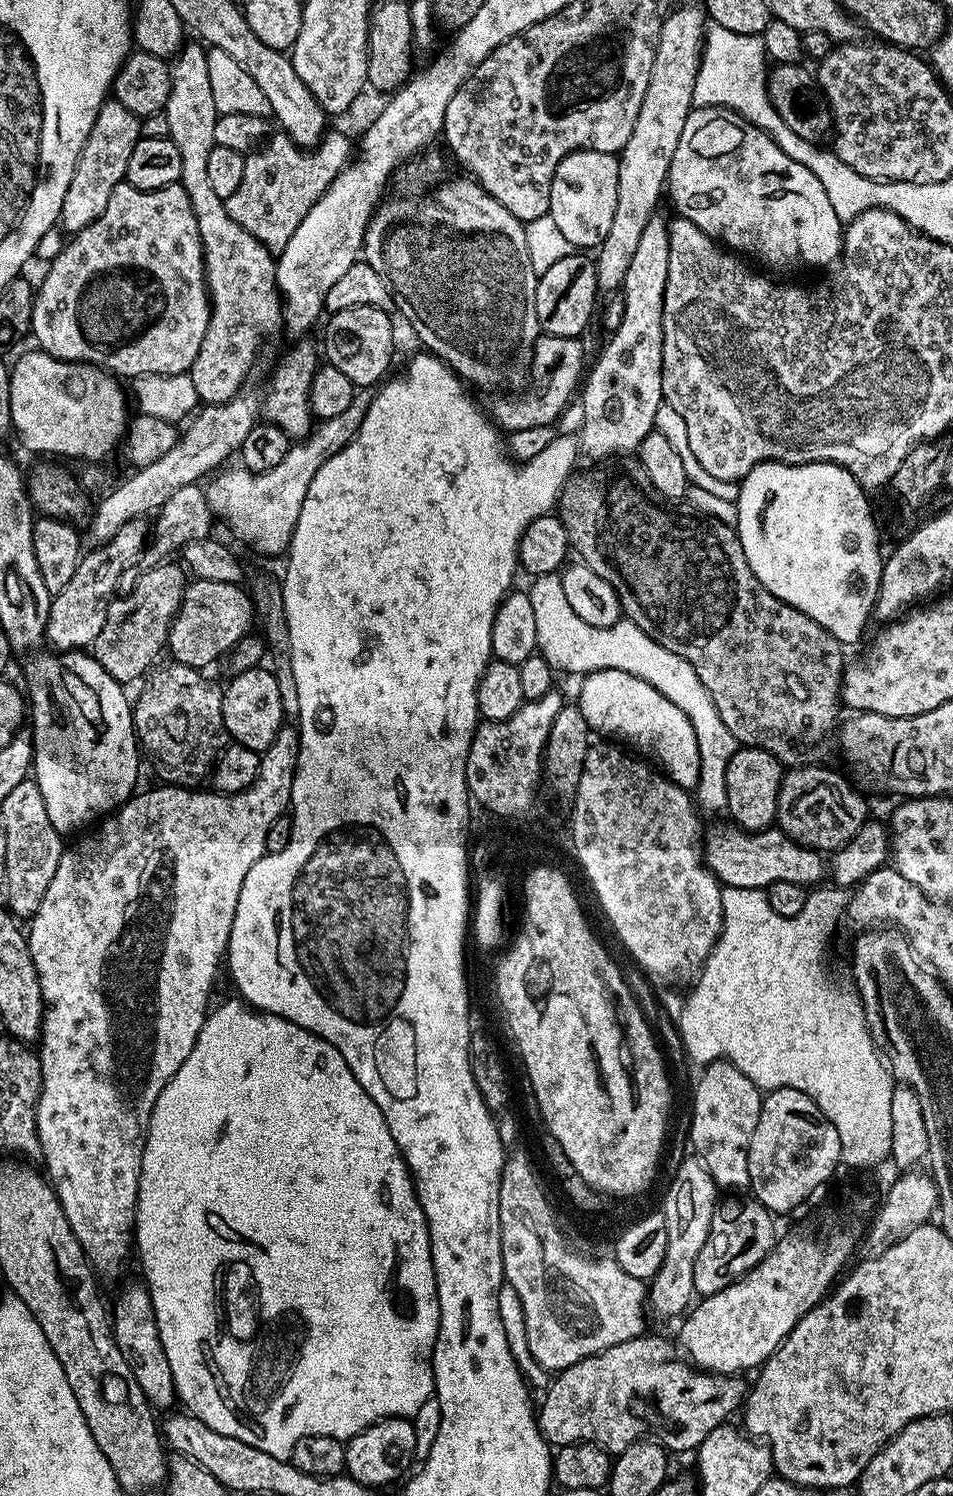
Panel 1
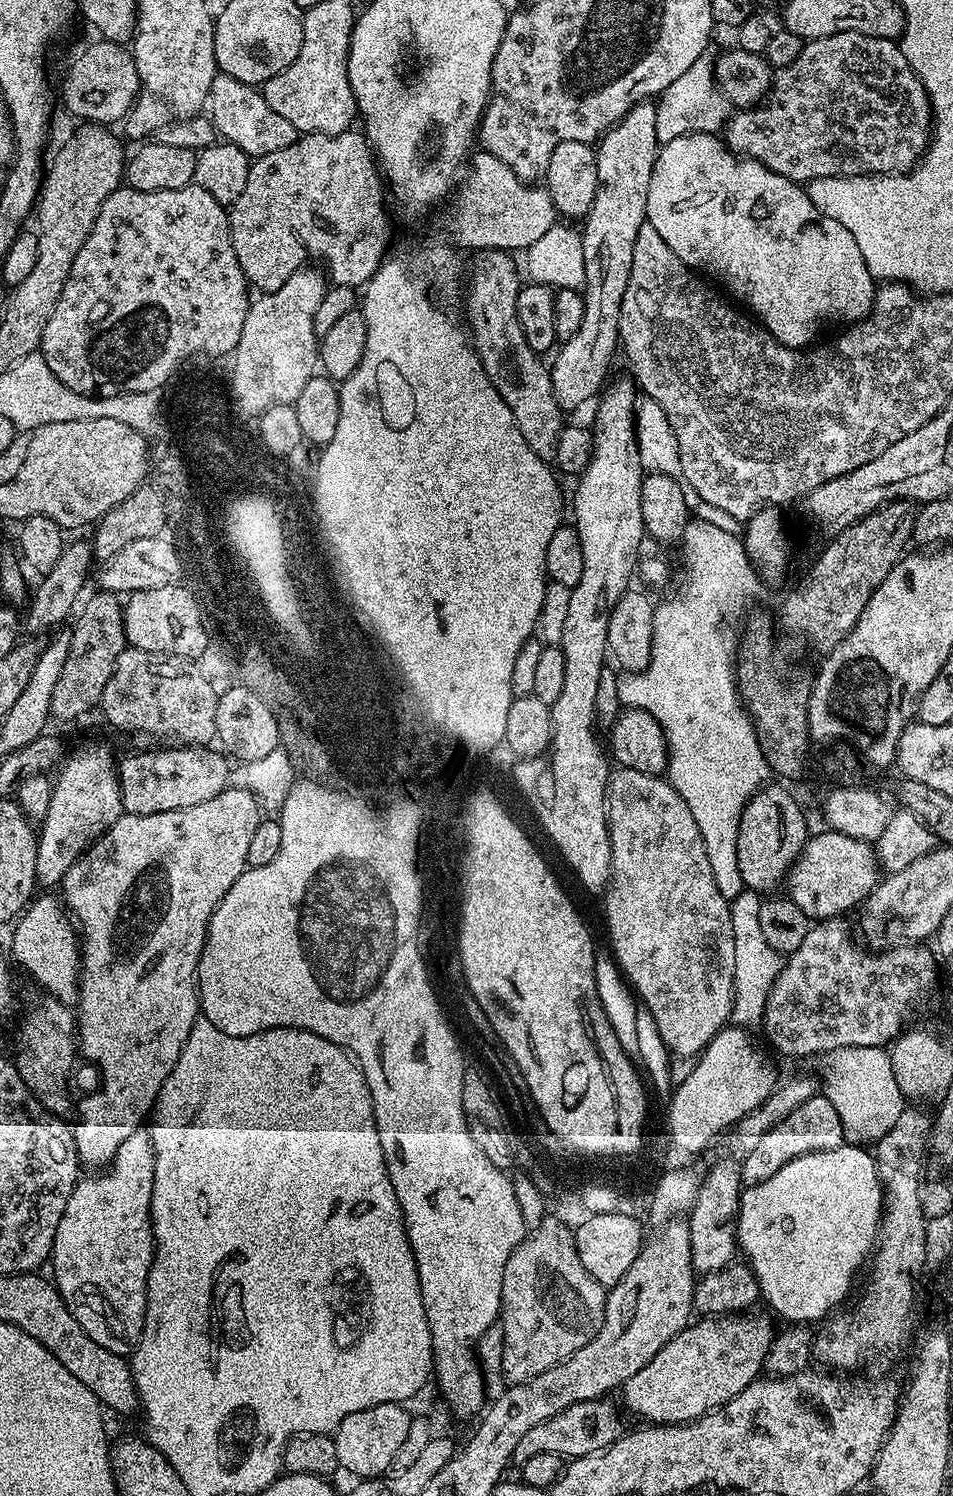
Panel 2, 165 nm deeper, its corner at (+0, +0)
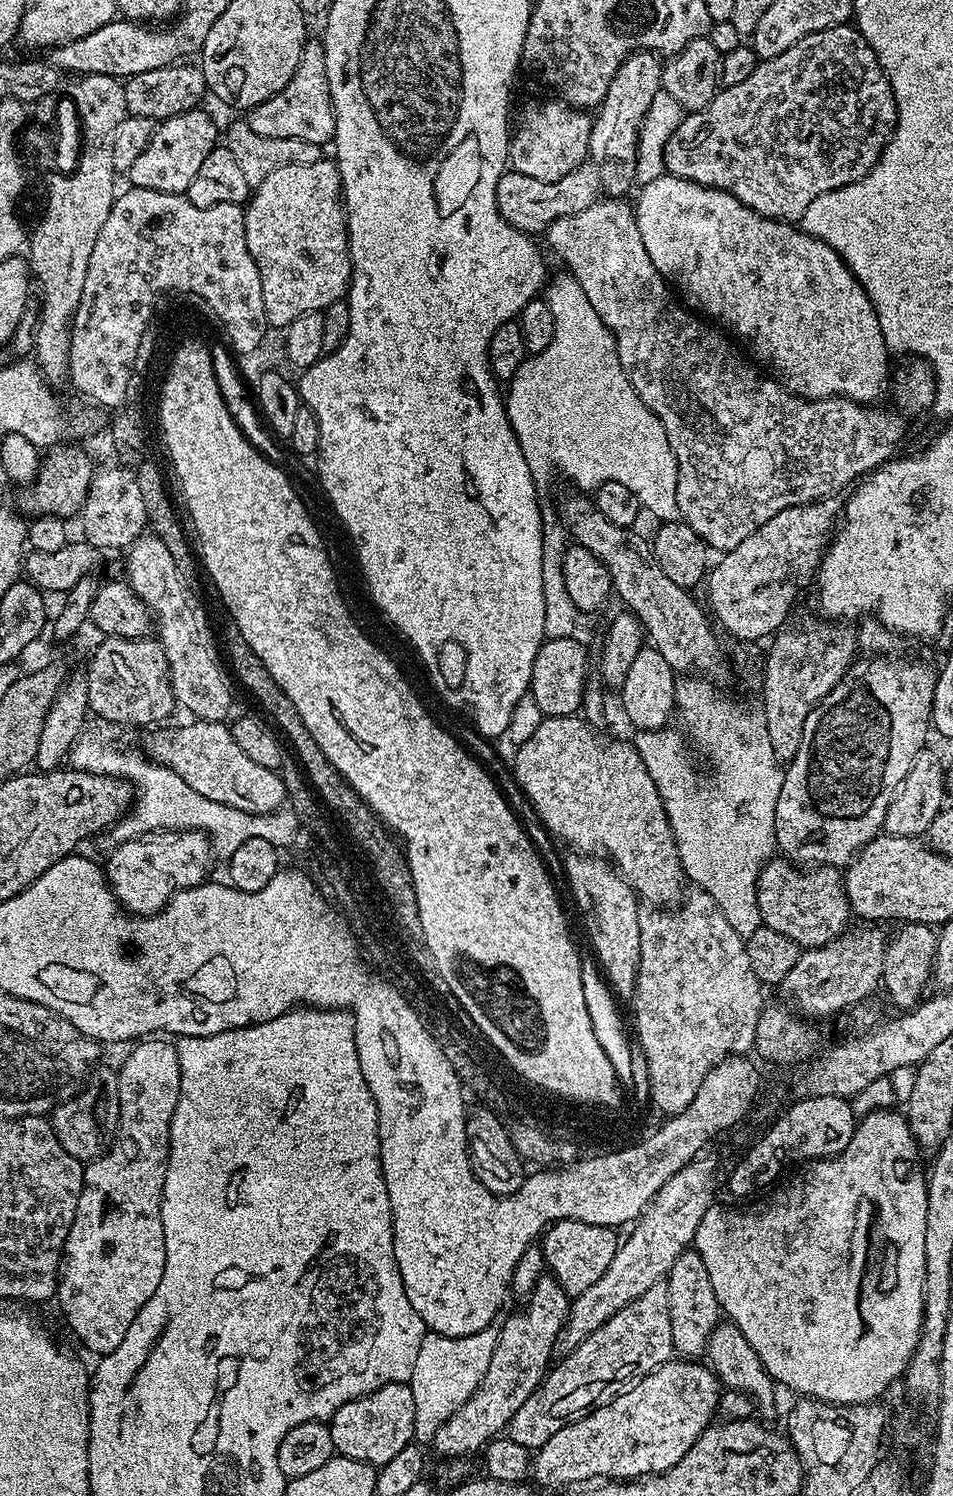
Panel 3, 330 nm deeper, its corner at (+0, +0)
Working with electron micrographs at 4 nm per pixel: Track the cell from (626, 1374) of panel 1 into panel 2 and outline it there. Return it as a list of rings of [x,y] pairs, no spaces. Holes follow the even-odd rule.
[[[601,1398],[599,1400],[586,1400],[574,1402],[574,1406],[566,1406],[554,1418],[534,1426],[534,1430],[528,1431],[514,1446],[512,1464],[522,1466],[530,1461],[536,1454],[556,1454],[563,1458],[575,1458],[577,1456],[589,1456],[595,1452],[602,1452],[619,1440],[622,1435],[620,1429],[621,1409],[611,1404],[611,1399]]]

